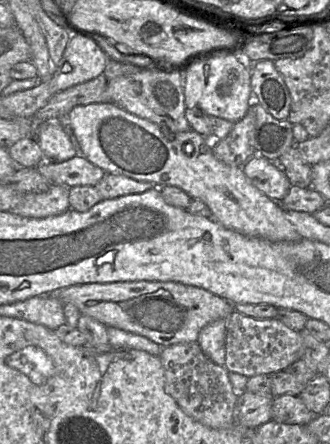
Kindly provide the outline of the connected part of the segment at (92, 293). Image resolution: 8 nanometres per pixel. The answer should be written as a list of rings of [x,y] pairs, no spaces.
[[[122,281],[110,283],[87,283],[73,285],[54,293],[62,303],[75,305],[81,314],[88,315],[105,324],[149,338],[160,346],[196,342],[202,328],[209,323],[227,319],[234,311],[234,304],[212,292],[173,281]]]

